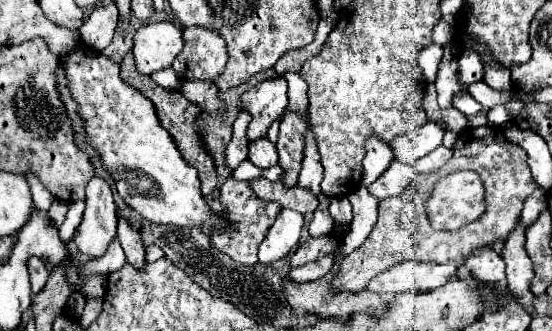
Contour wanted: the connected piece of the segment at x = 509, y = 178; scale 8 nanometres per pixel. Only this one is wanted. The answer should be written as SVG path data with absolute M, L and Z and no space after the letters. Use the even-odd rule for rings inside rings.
M488 126L482 128L470 128L462 134L468 140L456 140L454 144L454 154L450 162L438 172L440 176L446 176L456 170L474 170L480 172L480 178L484 180L484 190L486 190L486 212L476 220L470 222L458 230L434 230L426 218L424 212L424 192L432 192L436 174L430 178L418 176L402 194L394 198L386 198L380 202L380 214L378 222L374 224L370 236L366 242L348 254L336 276L330 280L330 286L336 292L350 292L356 294L364 290L366 282L384 272L386 268L404 262L404 260L418 260L418 262L436 262L436 264L454 264L462 266L466 258L494 240L504 240L508 238L508 232L516 226L522 204L528 194L536 190L536 184L532 182L530 168L526 162L526 152L518 144L508 144L508 140L502 136L502 132L492 130Z

